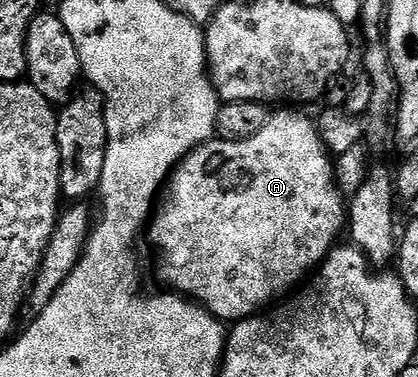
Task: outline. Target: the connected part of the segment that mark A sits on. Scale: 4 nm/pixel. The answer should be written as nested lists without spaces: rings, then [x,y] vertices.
[[[300,109],[277,111],[280,111],[277,115],[276,112],[269,114],[266,129],[262,129],[262,133],[258,133],[254,137],[249,139],[213,137],[208,142],[195,147],[168,176],[168,181],[162,188],[162,194],[155,204],[151,220],[146,227],[146,239],[149,239],[160,250],[160,275],[168,282],[165,284],[173,291],[185,297],[191,297],[221,321],[246,319],[249,315],[263,312],[269,305],[275,304],[281,297],[287,296],[305,276],[315,272],[316,268],[324,262],[329,251],[337,246],[339,239],[336,238],[339,237],[340,231],[342,235],[346,227],[346,199],[336,185],[334,159],[324,148],[317,120],[313,116],[311,119],[310,116],[303,115],[300,112],[303,110]]]

